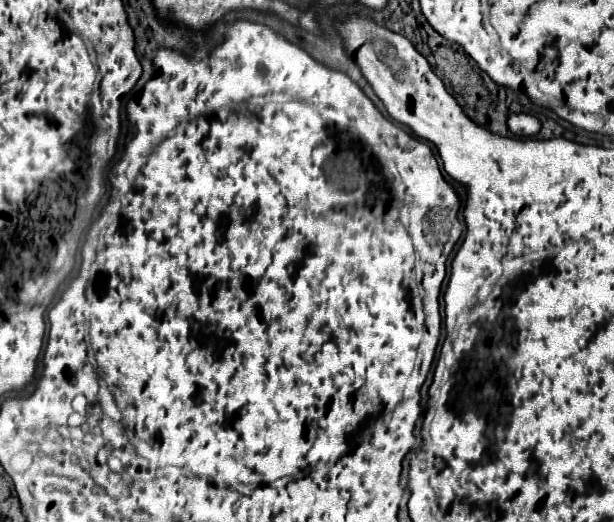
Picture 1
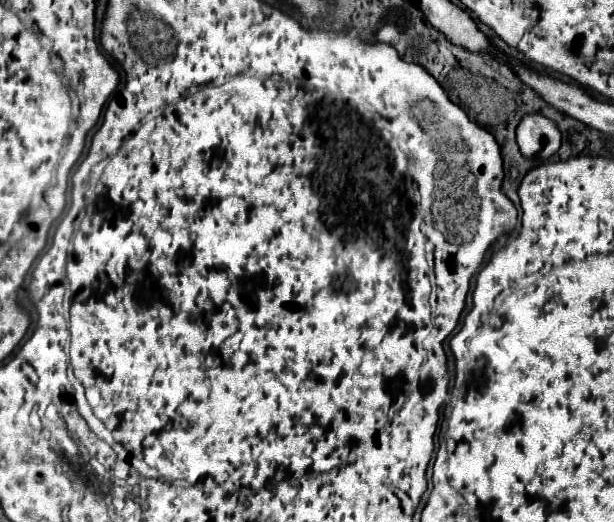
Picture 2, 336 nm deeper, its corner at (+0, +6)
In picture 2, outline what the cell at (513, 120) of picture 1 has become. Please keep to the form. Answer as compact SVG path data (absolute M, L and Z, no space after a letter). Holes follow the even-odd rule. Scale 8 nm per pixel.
M540 113L524 115L516 129L516 137L520 151L526 157L550 159L560 147L560 129L552 119Z

